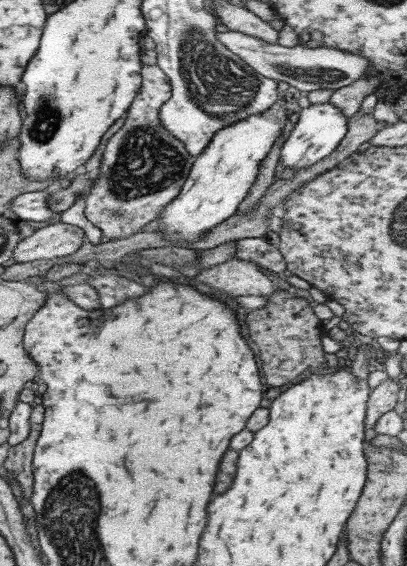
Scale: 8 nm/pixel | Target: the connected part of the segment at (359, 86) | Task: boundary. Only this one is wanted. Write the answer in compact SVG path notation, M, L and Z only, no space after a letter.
M360 76L353 80L350 85L334 90L328 102L330 105L338 107L344 117L352 117L356 111L359 111L362 99L369 93L375 93L378 83L380 81L376 77Z

